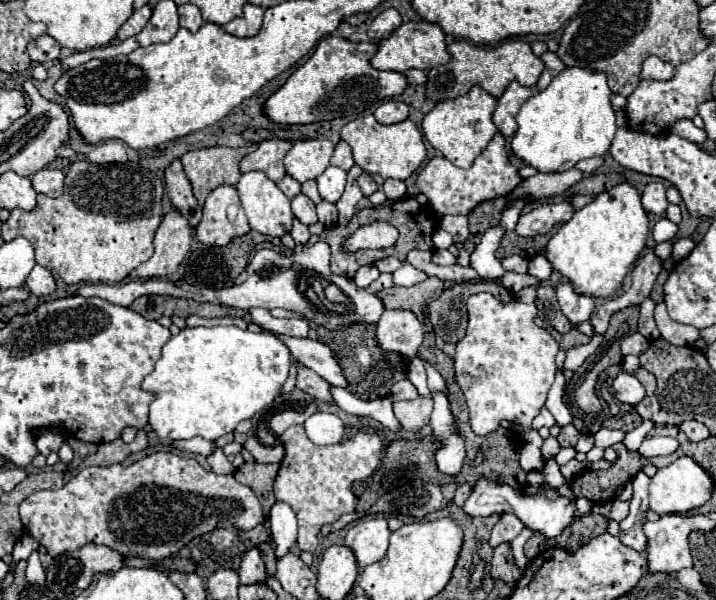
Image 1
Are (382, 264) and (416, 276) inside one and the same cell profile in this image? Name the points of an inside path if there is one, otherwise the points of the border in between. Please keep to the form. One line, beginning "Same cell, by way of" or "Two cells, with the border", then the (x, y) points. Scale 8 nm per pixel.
Two cells, with the border (392, 274), (397, 269), (400, 269), (404, 265), (404, 262)

